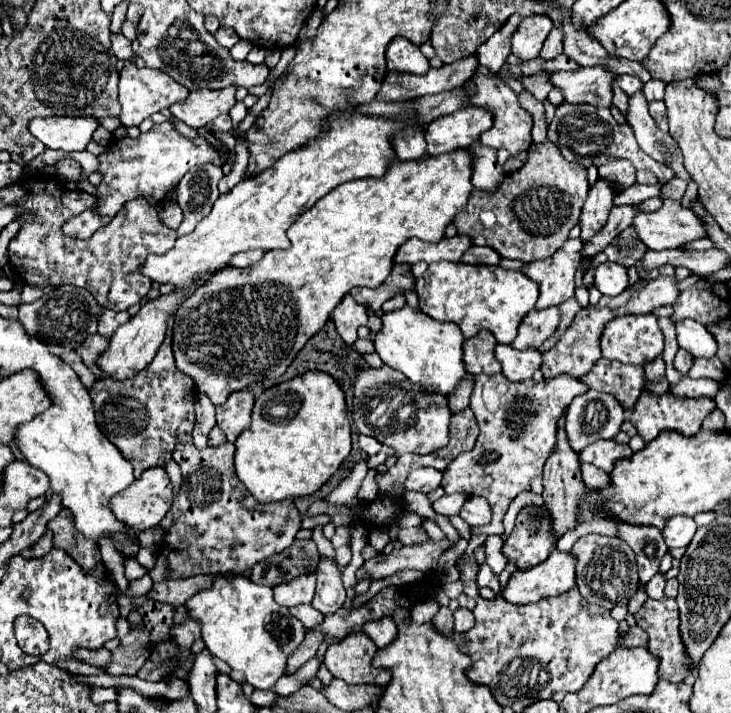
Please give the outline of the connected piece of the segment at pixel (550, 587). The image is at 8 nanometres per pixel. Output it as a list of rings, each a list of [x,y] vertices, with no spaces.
[[[554,549],[550,557],[540,565],[522,569],[522,573],[514,571],[508,579],[508,585],[502,589],[502,597],[510,603],[526,605],[536,603],[544,597],[566,593],[566,589],[572,589],[576,585],[574,565],[576,559],[570,553]]]

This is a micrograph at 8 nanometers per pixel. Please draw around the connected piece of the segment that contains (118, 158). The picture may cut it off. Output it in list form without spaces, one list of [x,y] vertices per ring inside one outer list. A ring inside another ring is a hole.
[[[170,123],[154,125],[150,131],[140,133],[138,139],[122,137],[112,139],[108,151],[98,155],[100,167],[98,173],[102,175],[102,183],[96,187],[96,205],[94,209],[86,209],[78,217],[66,221],[62,225],[62,231],[70,237],[86,239],[92,237],[96,229],[108,225],[108,221],[122,209],[126,201],[132,201],[136,197],[144,197],[148,203],[162,203],[162,199],[178,185],[178,181],[194,167],[204,163],[216,163],[224,165],[224,159],[220,151],[212,149],[202,137],[196,137],[194,141],[182,137]]]

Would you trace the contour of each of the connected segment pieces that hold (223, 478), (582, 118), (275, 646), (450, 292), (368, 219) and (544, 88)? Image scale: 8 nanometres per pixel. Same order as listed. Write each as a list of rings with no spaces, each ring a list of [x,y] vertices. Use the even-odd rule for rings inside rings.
[[[228,441],[218,447],[206,447],[202,451],[194,445],[178,445],[174,449],[172,459],[180,465],[182,485],[180,491],[174,493],[168,515],[158,525],[164,531],[164,545],[158,549],[158,553],[166,557],[166,567],[170,571],[168,579],[188,579],[194,575],[218,573],[246,573],[258,561],[290,547],[294,535],[302,527],[300,515],[290,513],[294,509],[294,503],[290,499],[278,503],[258,503],[246,491],[246,487],[234,475],[234,451],[236,447]]]
[[[562,103],[556,109],[554,121],[548,125],[548,139],[560,149],[562,157],[566,161],[578,163],[582,167],[590,167],[590,165],[602,165],[614,157],[626,157],[634,163],[636,169],[650,169],[654,171],[654,175],[666,183],[674,177],[674,173],[668,169],[668,165],[662,165],[658,161],[654,161],[650,155],[642,153],[642,149],[638,149],[638,143],[634,139],[634,133],[630,129],[628,123],[618,125],[616,119],[610,115],[610,109],[604,107],[596,107],[596,105],[570,105],[570,103]]]
[[[248,575],[214,577],[212,587],[198,591],[184,607],[190,619],[200,623],[206,649],[234,671],[242,671],[254,689],[270,689],[284,675],[290,653],[304,639],[304,625],[274,601],[272,587],[256,585]]]
[[[440,261],[428,265],[424,277],[416,281],[420,311],[438,321],[456,323],[464,337],[470,339],[478,331],[490,331],[498,343],[512,343],[520,321],[538,301],[538,285],[528,281],[520,271],[508,271],[488,265],[464,265]]]
[[[456,149],[420,161],[394,161],[386,177],[338,185],[338,189],[332,189],[288,229],[288,249],[266,251],[256,265],[246,269],[226,267],[188,295],[174,315],[172,353],[176,367],[192,377],[194,387],[208,395],[214,405],[224,404],[230,393],[242,391],[258,381],[282,377],[298,351],[326,325],[336,305],[352,287],[378,287],[390,275],[394,253],[404,241],[418,237],[436,243],[442,239],[446,225],[452,223],[474,189],[470,175],[472,155],[464,149]]]
[[[510,73],[510,77],[514,77],[514,79],[518,79],[522,85],[524,85],[524,89],[526,91],[530,91],[538,101],[544,101],[546,97],[548,97],[548,93],[550,93],[550,83],[548,83],[548,73],[534,73],[534,75],[530,75],[530,77],[524,77],[524,75],[520,75],[520,77],[516,77],[516,75],[512,75]]]

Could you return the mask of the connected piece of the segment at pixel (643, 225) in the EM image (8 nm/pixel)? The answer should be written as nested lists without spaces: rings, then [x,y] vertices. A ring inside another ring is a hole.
[[[660,195],[662,199],[662,207],[654,213],[644,213],[644,215],[636,215],[632,221],[632,227],[636,229],[636,237],[654,251],[662,251],[662,249],[676,249],[684,243],[690,243],[694,239],[700,239],[706,235],[706,229],[702,225],[702,221],[686,207],[680,205],[680,201],[668,199],[664,195]]]

